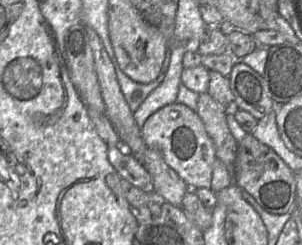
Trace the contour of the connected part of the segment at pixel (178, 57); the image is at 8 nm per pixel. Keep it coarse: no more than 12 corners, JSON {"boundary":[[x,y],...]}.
{"boundary":[[199,34],[171,50],[163,82],[133,112],[140,128],[157,110],[176,102],[183,56],[198,51]]}

